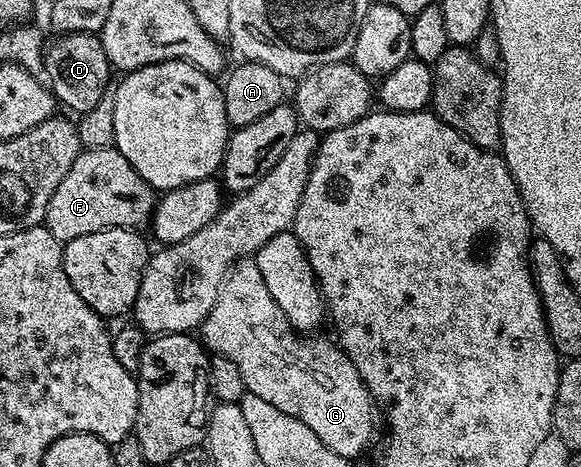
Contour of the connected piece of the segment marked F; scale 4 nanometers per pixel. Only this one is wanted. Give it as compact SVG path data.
M89 148L80 151L73 166L69 166L69 174L61 178L61 186L53 190L45 227L60 242L102 232L105 228L139 230L143 223L144 226L152 219L156 201L156 189L133 170L129 158L125 158L118 148Z

